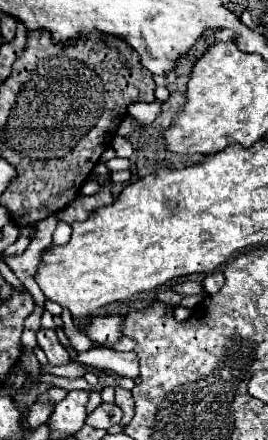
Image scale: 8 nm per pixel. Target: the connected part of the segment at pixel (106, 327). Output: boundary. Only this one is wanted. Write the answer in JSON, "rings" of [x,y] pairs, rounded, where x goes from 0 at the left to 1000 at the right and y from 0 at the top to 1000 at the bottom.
{"rings":[[[392,716],[392,720],[347,720],[332,725],[332,734],[310,743],[317,761],[369,780],[369,784],[407,784],[429,780],[444,770],[444,748],[451,743],[451,725],[444,716]]]}

